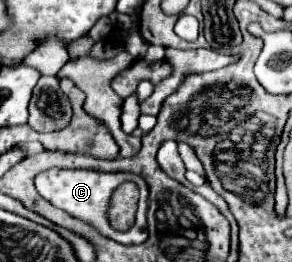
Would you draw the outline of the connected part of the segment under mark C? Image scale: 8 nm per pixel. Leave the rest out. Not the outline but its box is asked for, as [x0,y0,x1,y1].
[34,167,148,245]

